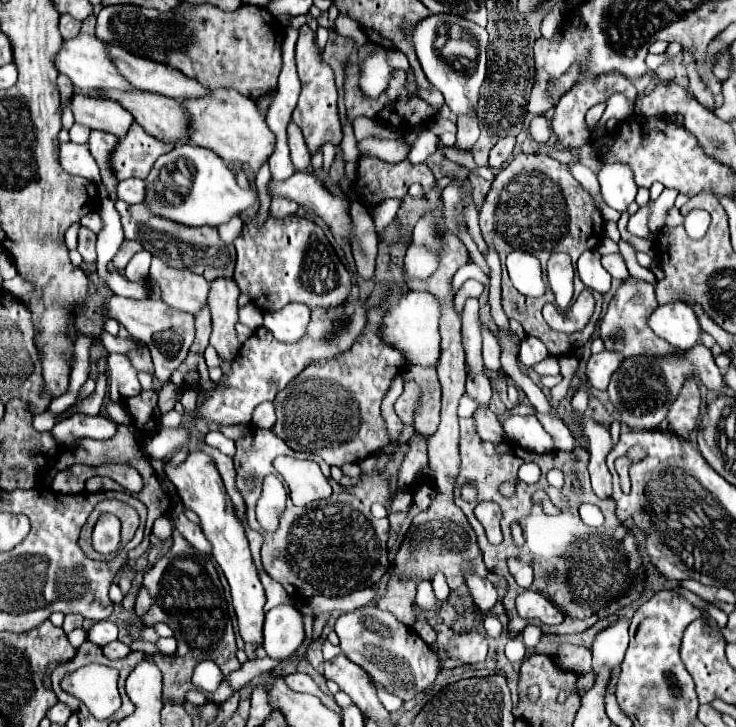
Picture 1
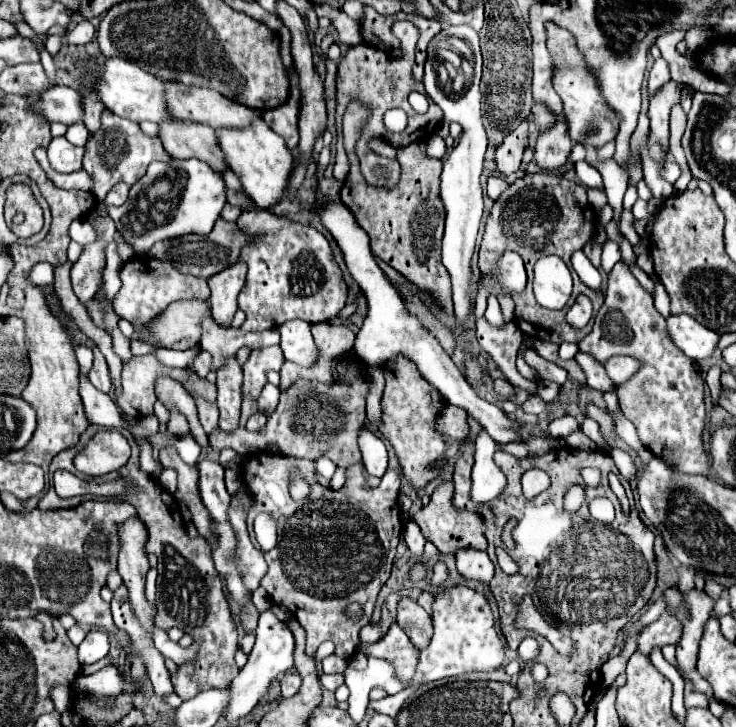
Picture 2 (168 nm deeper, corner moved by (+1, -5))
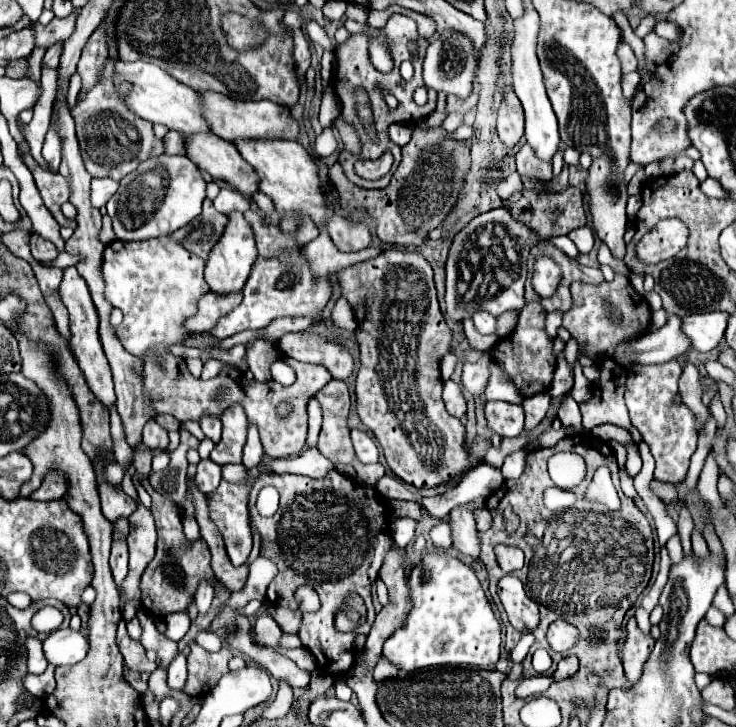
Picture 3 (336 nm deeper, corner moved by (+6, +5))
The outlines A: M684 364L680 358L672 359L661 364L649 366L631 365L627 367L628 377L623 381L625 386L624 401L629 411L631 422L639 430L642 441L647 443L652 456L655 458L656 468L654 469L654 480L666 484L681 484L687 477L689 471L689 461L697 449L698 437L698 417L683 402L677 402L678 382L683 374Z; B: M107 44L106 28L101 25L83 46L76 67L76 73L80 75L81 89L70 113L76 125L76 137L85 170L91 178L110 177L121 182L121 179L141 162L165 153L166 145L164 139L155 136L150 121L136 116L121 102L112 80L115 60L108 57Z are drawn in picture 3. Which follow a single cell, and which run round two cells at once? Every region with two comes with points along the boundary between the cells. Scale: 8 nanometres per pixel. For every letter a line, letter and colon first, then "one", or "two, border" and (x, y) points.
A: one
B: two, border (108, 57), (103, 64), (98, 82), (92, 88), (80, 94)

